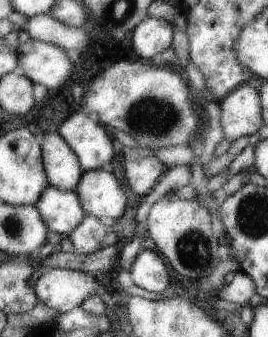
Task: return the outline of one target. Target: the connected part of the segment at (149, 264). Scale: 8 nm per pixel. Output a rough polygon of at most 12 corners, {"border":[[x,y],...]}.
{"border":[[144,249],[129,272],[136,286],[160,295],[170,272],[156,250]]}

